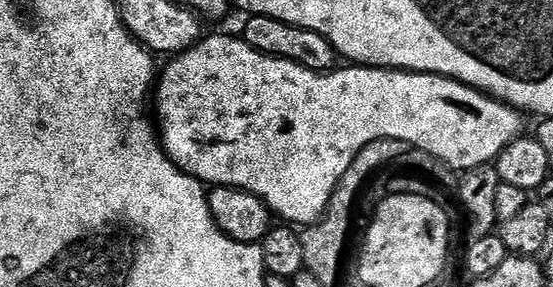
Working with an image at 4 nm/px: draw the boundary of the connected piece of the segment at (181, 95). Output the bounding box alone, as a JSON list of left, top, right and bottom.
[152,36,523,227]

